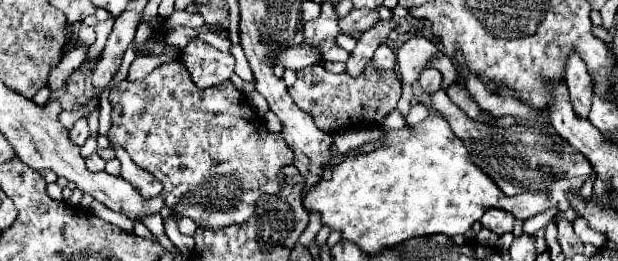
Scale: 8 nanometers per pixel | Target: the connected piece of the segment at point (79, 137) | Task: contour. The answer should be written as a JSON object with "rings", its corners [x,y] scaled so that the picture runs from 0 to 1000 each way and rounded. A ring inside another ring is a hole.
{"rings":[[[129,452],[110,513],[113,513],[117,544],[123,544],[126,559],[133,559],[139,544],[139,529],[142,529],[142,467],[139,467],[139,452]]]}

